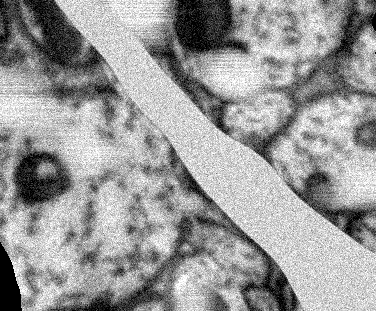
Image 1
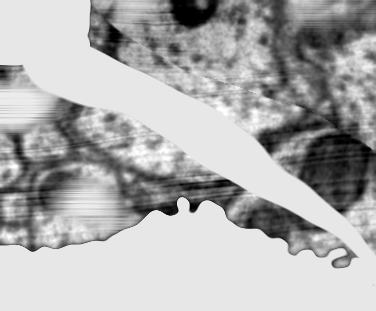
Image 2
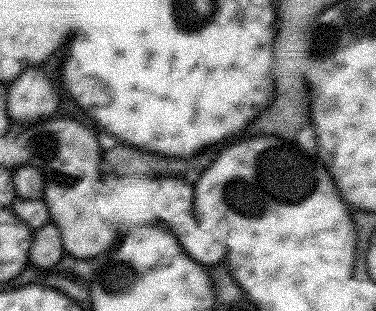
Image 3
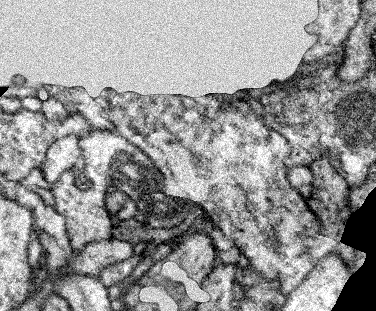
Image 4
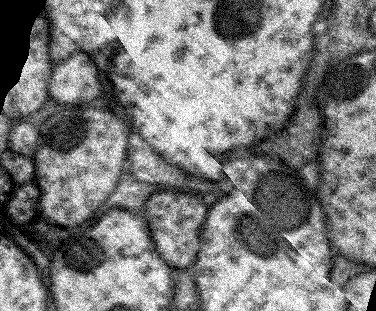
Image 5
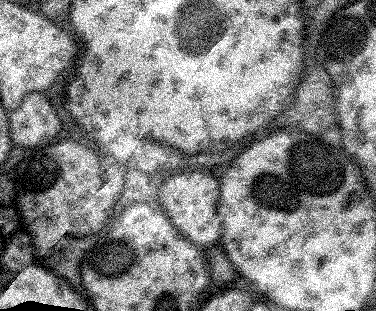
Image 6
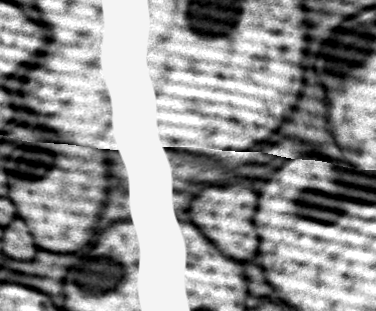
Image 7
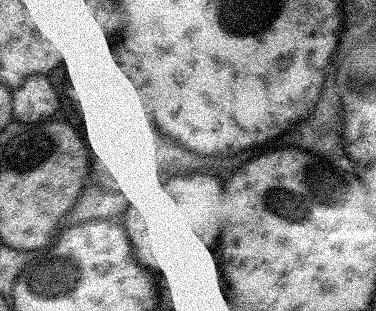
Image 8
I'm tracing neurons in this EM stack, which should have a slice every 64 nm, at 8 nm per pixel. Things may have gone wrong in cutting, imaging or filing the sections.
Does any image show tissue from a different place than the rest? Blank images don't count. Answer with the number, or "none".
4

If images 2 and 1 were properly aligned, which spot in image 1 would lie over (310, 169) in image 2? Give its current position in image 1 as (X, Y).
(199, 39)

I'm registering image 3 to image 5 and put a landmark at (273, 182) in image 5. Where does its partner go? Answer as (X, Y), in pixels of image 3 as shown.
(274, 159)

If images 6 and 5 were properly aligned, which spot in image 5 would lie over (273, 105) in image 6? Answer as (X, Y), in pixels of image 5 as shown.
(259, 129)

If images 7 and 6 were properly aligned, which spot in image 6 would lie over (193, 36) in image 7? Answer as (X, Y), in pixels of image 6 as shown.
(180, 53)

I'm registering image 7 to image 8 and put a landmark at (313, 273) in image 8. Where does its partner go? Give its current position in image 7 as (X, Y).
(343, 271)

